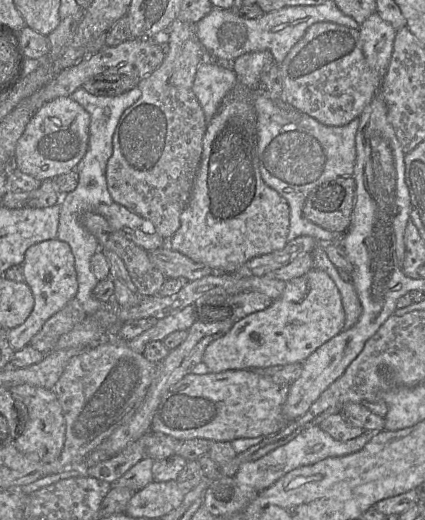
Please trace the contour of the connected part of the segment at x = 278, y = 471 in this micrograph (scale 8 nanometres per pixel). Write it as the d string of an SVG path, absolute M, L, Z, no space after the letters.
M311 426L301 431L287 444L276 448L262 458L242 463L233 477L239 485L261 492L294 469L315 464L329 457L341 457L360 451L377 432L379 431L364 432L354 439L342 442L333 439L319 426Z

